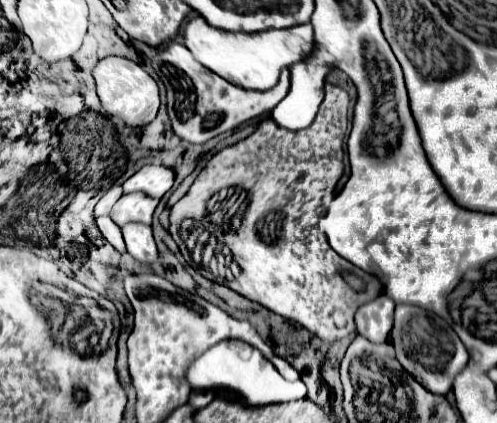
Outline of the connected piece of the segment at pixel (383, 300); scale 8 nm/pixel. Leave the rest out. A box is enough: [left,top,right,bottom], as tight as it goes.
[356,293,394,343]

